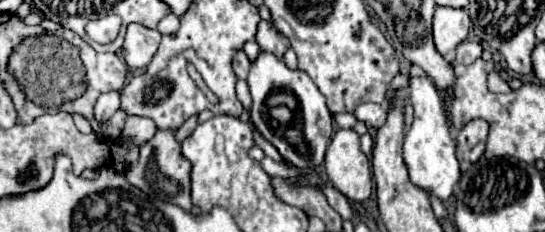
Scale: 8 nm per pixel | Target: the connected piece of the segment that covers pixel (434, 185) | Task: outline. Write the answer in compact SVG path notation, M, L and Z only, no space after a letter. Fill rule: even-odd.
M410 78L410 102L414 106L414 122L404 138L404 162L410 172L410 180L436 194L440 200L448 200L460 178L460 166L456 160L456 142L448 132L446 114L438 90L430 78Z

